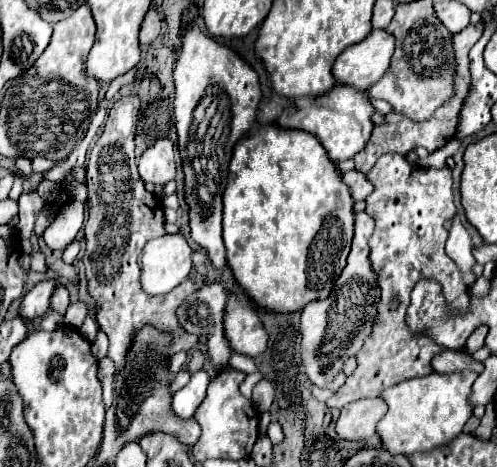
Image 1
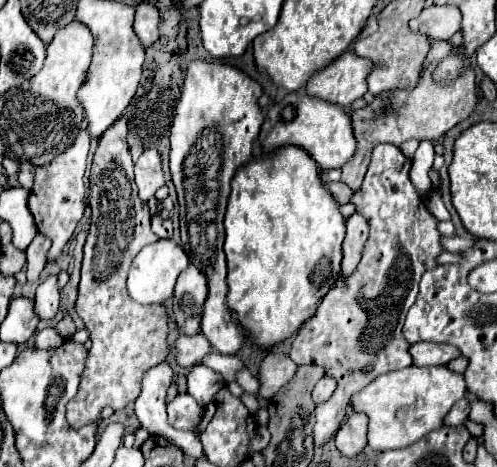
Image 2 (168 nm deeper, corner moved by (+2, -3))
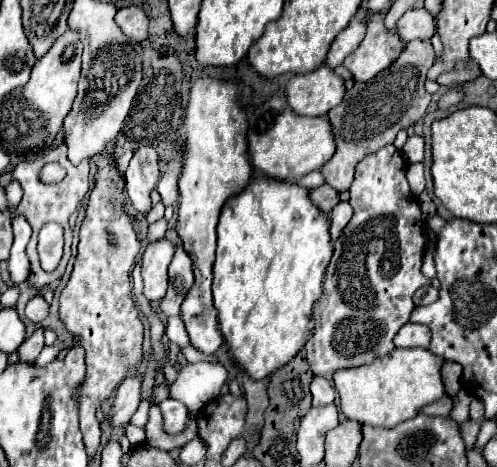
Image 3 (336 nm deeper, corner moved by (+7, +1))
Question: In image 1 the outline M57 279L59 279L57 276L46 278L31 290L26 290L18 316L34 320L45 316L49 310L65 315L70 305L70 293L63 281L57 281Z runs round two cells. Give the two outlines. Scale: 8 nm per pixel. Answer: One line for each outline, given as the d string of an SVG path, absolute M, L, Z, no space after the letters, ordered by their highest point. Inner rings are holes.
M53 276L37 283L31 290L26 290L23 296L18 316L34 320L35 318L45 316L51 305L51 296L53 292L64 285L63 281L57 281L59 277Z
M65 284L59 286L59 288L55 290L51 296L50 310L53 310L55 313L59 313L61 315L65 315L70 305L69 295L70 293L67 290Z

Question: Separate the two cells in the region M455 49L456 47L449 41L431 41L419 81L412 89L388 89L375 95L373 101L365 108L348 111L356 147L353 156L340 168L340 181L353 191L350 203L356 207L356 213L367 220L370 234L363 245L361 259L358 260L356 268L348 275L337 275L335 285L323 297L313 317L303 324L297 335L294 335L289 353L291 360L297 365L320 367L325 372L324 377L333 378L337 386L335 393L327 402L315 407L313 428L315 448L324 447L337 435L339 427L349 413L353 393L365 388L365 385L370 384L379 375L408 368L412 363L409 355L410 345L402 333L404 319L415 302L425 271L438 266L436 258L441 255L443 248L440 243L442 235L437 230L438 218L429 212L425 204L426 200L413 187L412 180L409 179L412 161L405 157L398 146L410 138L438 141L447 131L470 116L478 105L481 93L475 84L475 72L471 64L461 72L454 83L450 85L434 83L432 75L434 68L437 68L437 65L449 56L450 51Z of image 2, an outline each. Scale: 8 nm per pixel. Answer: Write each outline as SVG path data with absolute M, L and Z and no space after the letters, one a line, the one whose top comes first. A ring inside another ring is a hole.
M431 41L429 51L426 53L425 62L419 76L419 81L412 89L388 89L375 95L372 102L365 108L349 110L350 125L356 140L355 153L344 164L341 169L341 179L353 193L361 188L372 152L377 145L392 144L401 146L406 140L416 138L417 140L441 139L444 134L451 130L459 122L463 122L476 108L481 93L475 84L475 72L471 64L450 85L437 85L434 83L432 72L437 65L449 56L450 51L455 50L449 41Z
M392 144L377 145L372 152L368 170L359 190L351 196L350 203L356 207L356 213L367 220L370 234L361 252L361 259L353 272L337 275L335 285L319 303L313 317L307 320L292 339L289 353L297 365L315 365L325 372L324 377L334 379L337 388L333 396L315 407L313 442L314 447L324 447L337 435L339 427L349 413L351 395L359 392L379 375L408 368L412 363L409 355L409 342L403 336L404 319L415 302L420 281L429 269L438 266L436 258L441 255L441 234L437 230L438 218L427 207L426 200L409 179L412 166L398 146Z

